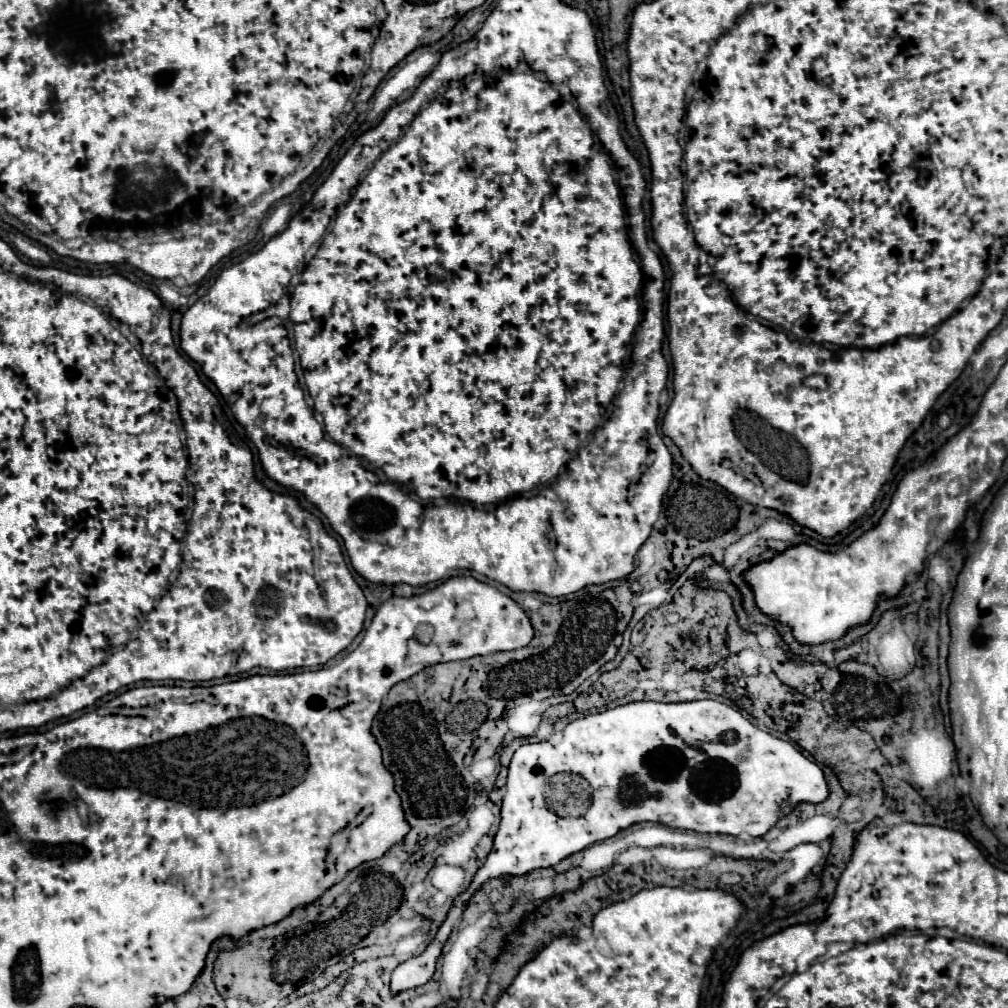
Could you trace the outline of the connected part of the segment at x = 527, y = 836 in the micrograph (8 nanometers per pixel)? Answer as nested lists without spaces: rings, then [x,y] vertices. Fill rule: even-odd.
[[[694,700],[680,704],[630,702],[600,714],[590,714],[574,720],[566,726],[560,740],[526,744],[514,752],[514,758],[508,766],[506,794],[502,800],[502,822],[494,838],[492,852],[488,854],[484,866],[476,872],[470,888],[454,900],[448,918],[442,922],[430,946],[418,958],[402,962],[392,972],[390,992],[400,994],[410,988],[424,986],[434,976],[436,962],[452,928],[462,918],[468,900],[490,878],[524,876],[530,870],[556,866],[560,860],[588,848],[590,844],[612,838],[620,830],[626,830],[640,822],[656,822],[668,828],[694,830],[704,834],[748,834],[752,838],[758,838],[764,836],[772,826],[776,826],[776,822],[790,814],[800,802],[822,804],[828,796],[828,780],[814,760],[806,758],[790,742],[756,728],[738,710],[718,700]],[[562,770],[570,774],[582,774],[582,778],[586,778],[594,790],[594,802],[590,804],[590,810],[582,814],[582,818],[558,818],[558,814],[554,814],[546,806],[544,784],[550,776]]]

